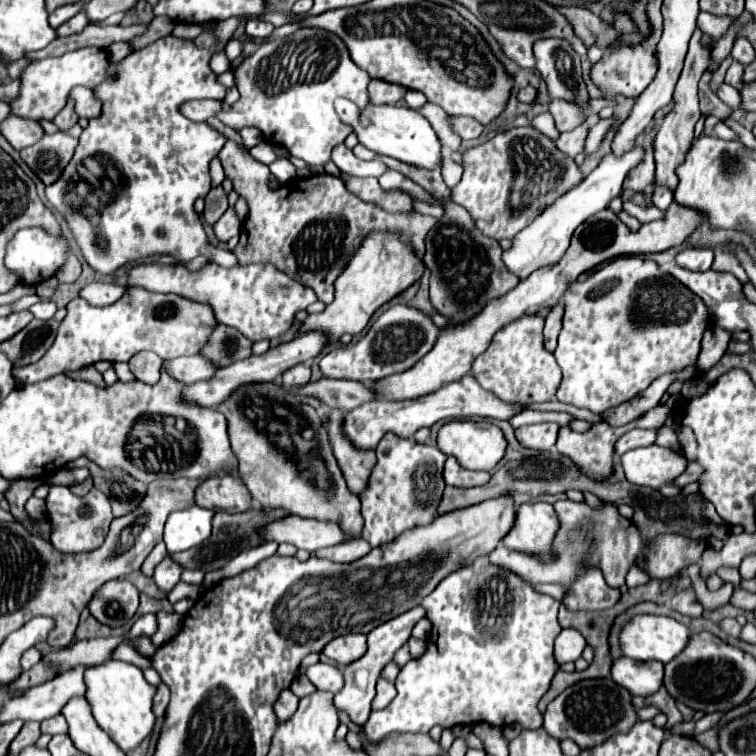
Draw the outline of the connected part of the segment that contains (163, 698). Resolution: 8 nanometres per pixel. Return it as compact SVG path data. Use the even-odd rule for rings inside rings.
M160 684L158 690L156 690L156 696L154 696L154 714L158 718L162 718L166 714L166 706L170 702L170 690L166 684Z

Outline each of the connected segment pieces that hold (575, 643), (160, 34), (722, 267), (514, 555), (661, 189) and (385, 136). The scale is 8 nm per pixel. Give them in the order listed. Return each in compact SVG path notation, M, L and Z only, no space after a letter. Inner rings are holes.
M562 630L560 636L556 638L556 648L554 648L554 658L558 664L564 662L576 662L582 656L582 650L586 648L586 640L578 630Z
M156 16L156 18L150 22L148 32L146 32L144 36L138 36L138 38L132 40L132 48L134 48L134 50L144 48L146 44L152 44L154 40L168 36L168 34L174 30L174 26L176 26L176 24L172 24L172 20L168 20L168 18L164 18L164 16Z
M714 250L714 264L712 264L712 268L718 270L718 272L732 272L742 284L748 284L750 282L750 278L746 276L744 268L738 262L738 258L730 256L724 250Z
M565 499L564 502L556 502L554 508L556 508L556 514L558 514L560 526L562 526L554 540L554 548L560 552L558 562L554 562L552 566L544 566L538 560L534 560L532 556L508 550L504 546L496 548L490 554L490 560L498 566L506 566L508 570L516 572L530 584L536 584L536 582L554 582L554 584L566 582L568 584L574 576L578 560L586 558L588 562L592 562L594 566L598 566L602 570L608 586L620 588L624 584L628 568L632 564L636 564L636 556L642 550L642 538L634 526L634 522L628 518L622 518L614 504L606 504L602 510L592 510L586 502L576 504L576 502ZM582 522L584 522L584 530L582 530Z
M658 186L654 190L654 206L660 210L668 210L668 206L674 202L674 192L666 186Z
M342 98L336 102L336 112L346 124L354 128L360 144L374 150L376 154L390 156L390 158L396 158L400 162L406 162L410 166L424 168L424 170L440 168L442 144L436 132L432 130L430 122L416 110L402 108L402 106L374 106L374 104L366 106L364 110L358 110L350 100Z

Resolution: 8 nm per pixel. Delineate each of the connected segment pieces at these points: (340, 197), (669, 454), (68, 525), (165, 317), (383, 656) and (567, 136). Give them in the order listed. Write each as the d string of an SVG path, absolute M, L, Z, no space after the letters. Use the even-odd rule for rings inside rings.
M228 140L218 154L226 176L232 180L236 192L248 200L248 216L240 234L240 242L234 254L240 264L274 264L290 278L310 286L318 300L330 304L334 298L334 282L348 266L356 242L370 230L404 230L404 242L410 242L418 256L424 256L424 236L436 222L432 216L424 216L416 210L408 214L388 214L374 202L364 202L350 194L344 182L330 174L312 174L308 178L292 178L278 188L270 188L270 170L266 164L254 160L246 148L240 148L234 140Z
M656 444L630 450L622 456L626 478L636 486L648 486L654 490L680 476L686 464L688 460L684 456Z
M48 484L48 488L50 492L46 498L46 506L48 506L48 516L54 524L54 532L50 536L54 548L62 554L80 554L80 552L96 550L104 542L108 534L108 526L114 520L108 496L96 488L92 488L84 498L74 496L70 488L62 484Z
M128 288L128 292L110 306L92 306L84 298L76 298L66 306L68 314L58 328L58 336L48 352L34 364L14 366L14 378L22 384L46 380L64 370L80 370L100 360L128 362L136 352L150 350L162 360L200 354L212 330L218 326L214 310L178 294L156 294L144 288Z
M416 606L414 610L408 610L408 612L400 614L400 616L384 622L382 626L378 626L376 630L372 630L372 632L368 634L368 652L366 652L360 660L356 660L356 662L352 662L352 664L348 664L348 666L344 668L344 688L334 694L334 702L332 702L332 704L334 704L334 708L336 708L338 712L346 712L346 714L350 716L350 720L356 722L356 724L360 724L360 726L368 720L370 710L372 710L370 704L372 704L374 694L376 694L374 688L376 688L376 680L378 680L380 672L384 670L384 666L386 666L388 662L392 662L396 650L398 650L404 642L408 642L412 628L414 628L416 622L418 622L420 618L424 618L424 616L426 616L426 610L424 610L422 606Z
M580 124L578 128L570 132L562 132L560 138L556 140L556 148L564 152L568 158L576 158L584 150L584 138L588 134L588 124Z

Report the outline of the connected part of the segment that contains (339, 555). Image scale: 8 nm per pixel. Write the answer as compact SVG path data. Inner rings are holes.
M354 538L350 542L338 544L338 546L320 548L314 554L320 556L320 558L324 558L324 560L330 560L330 562L354 562L354 560L362 558L368 552L370 552L368 542L364 542L362 538Z

